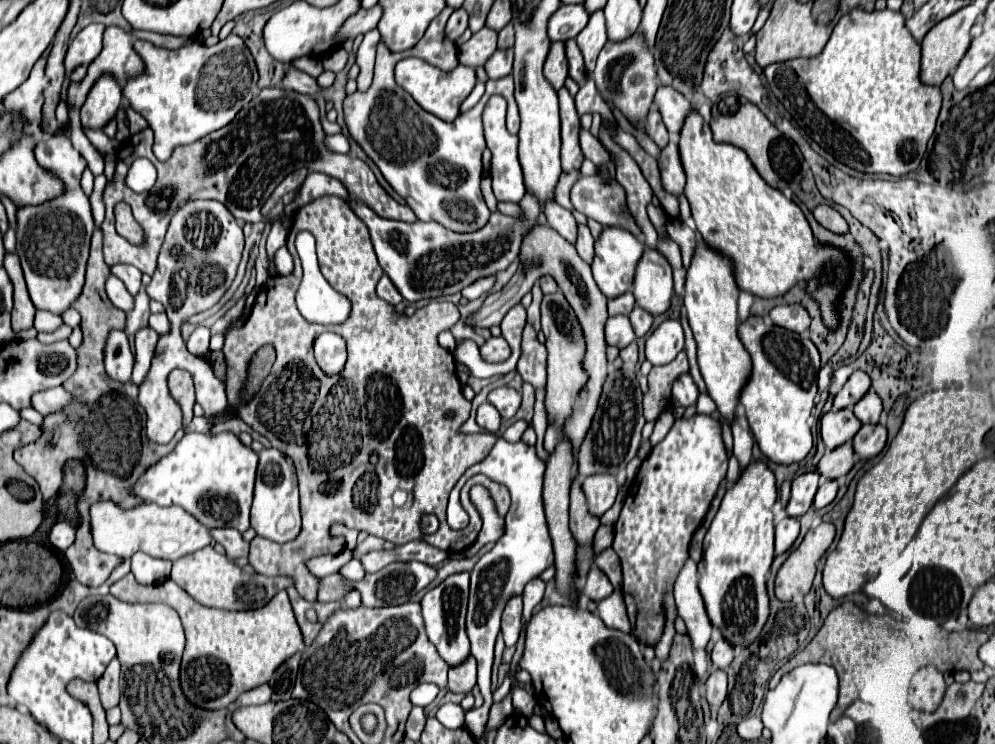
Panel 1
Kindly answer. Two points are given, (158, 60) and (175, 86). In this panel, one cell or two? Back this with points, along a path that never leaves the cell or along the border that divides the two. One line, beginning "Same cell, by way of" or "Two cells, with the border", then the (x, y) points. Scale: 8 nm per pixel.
Same cell, by way of (174, 87)

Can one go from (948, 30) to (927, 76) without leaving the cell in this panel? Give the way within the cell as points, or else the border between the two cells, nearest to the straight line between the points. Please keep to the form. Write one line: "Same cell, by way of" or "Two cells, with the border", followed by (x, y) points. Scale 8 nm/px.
Same cell, by way of (942, 54)

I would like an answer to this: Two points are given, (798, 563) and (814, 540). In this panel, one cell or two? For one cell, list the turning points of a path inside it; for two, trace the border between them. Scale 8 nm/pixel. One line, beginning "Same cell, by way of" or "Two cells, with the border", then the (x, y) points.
Same cell, by way of (808, 552)

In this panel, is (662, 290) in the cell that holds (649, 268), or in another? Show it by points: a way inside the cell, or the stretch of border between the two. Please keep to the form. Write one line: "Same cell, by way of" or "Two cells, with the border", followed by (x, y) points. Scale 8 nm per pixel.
Same cell, by way of (654, 279)

